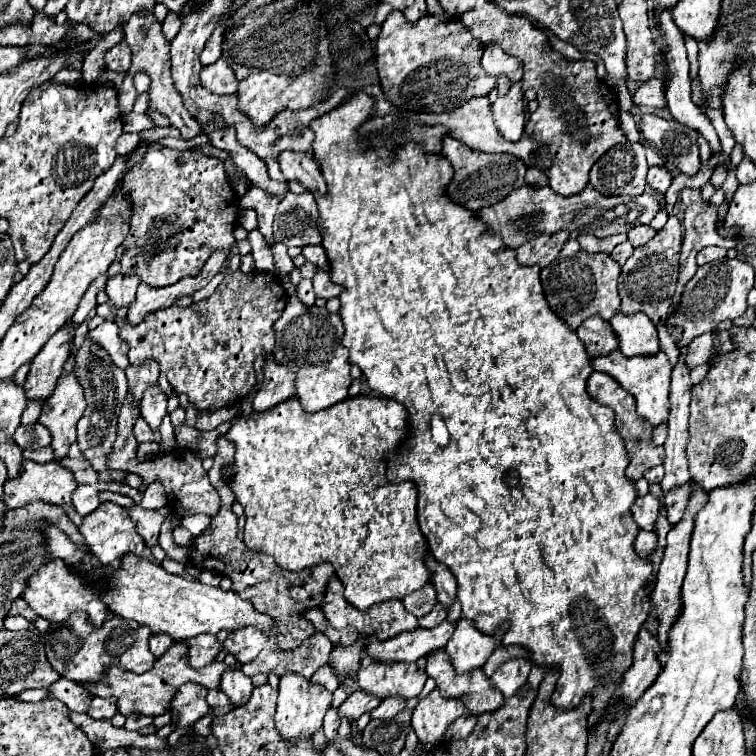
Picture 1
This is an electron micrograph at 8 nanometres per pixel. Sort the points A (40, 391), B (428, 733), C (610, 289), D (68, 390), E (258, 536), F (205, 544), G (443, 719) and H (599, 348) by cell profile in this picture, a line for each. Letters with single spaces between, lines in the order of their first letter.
A
B G
C
D
E
F
H

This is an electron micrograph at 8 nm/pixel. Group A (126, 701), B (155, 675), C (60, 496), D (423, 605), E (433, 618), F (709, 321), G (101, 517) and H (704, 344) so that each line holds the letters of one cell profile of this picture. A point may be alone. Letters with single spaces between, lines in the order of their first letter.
A B
C
D
E
F
G
H

